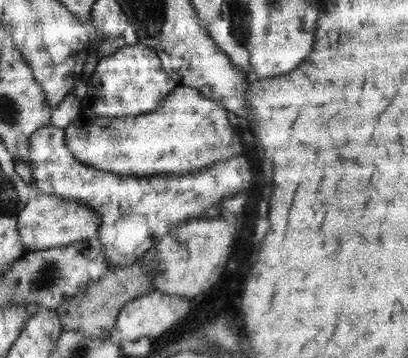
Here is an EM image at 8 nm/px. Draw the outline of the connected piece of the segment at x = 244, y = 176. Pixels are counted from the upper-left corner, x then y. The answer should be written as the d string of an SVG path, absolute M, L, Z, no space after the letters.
M51 124L39 128L29 138L29 165L33 173L34 194L59 195L65 199L77 199L89 205L97 217L99 217L99 240L103 245L107 268L124 267L132 265L143 258L144 254L161 240L165 233L173 227L189 220L199 219L204 210L218 205L225 197L236 195L245 190L251 182L251 164L243 155L237 155L228 159L210 164L207 168L200 168L197 172L184 175L151 175L131 176L118 175L111 171L99 170L89 166L73 156L73 153L65 145L65 129L57 128Z

